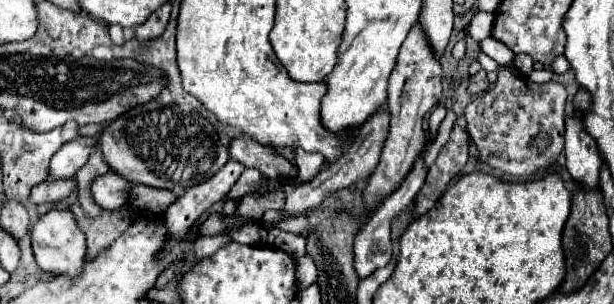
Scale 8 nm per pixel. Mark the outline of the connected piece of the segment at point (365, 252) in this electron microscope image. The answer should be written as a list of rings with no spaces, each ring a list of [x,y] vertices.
[[[420,157],[420,159],[414,163],[414,167],[412,167],[410,175],[406,177],[406,181],[402,183],[402,189],[398,189],[396,193],[392,193],[392,197],[388,197],[388,201],[384,201],[384,203],[380,205],[380,209],[376,209],[374,215],[368,219],[368,223],[362,225],[362,229],[358,231],[356,241],[354,241],[354,267],[356,267],[356,273],[358,273],[360,279],[366,279],[370,273],[374,273],[376,269],[388,265],[388,261],[392,259],[392,251],[394,251],[394,247],[392,247],[392,237],[390,237],[392,219],[398,217],[404,209],[408,209],[408,207],[414,203],[414,199],[416,199],[420,187],[424,185],[424,179],[426,179],[426,169],[424,169],[422,157]]]

